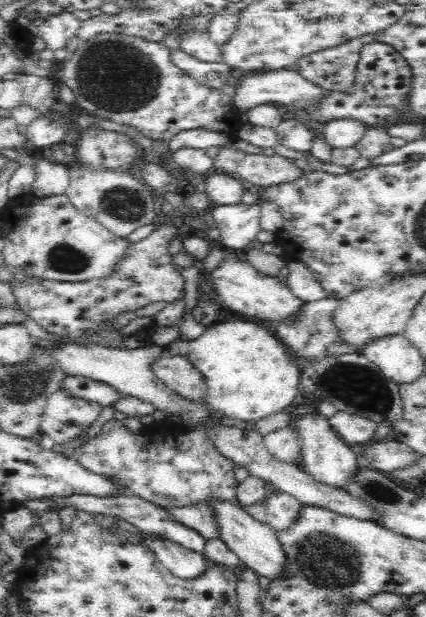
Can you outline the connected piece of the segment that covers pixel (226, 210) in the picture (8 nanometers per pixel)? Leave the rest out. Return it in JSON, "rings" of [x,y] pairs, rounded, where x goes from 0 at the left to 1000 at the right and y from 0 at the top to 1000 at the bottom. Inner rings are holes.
{"rings":[[[610,326],[596,332],[561,331],[507,332],[495,335],[507,370],[519,376],[516,399],[554,410],[585,399],[610,368]]]}

